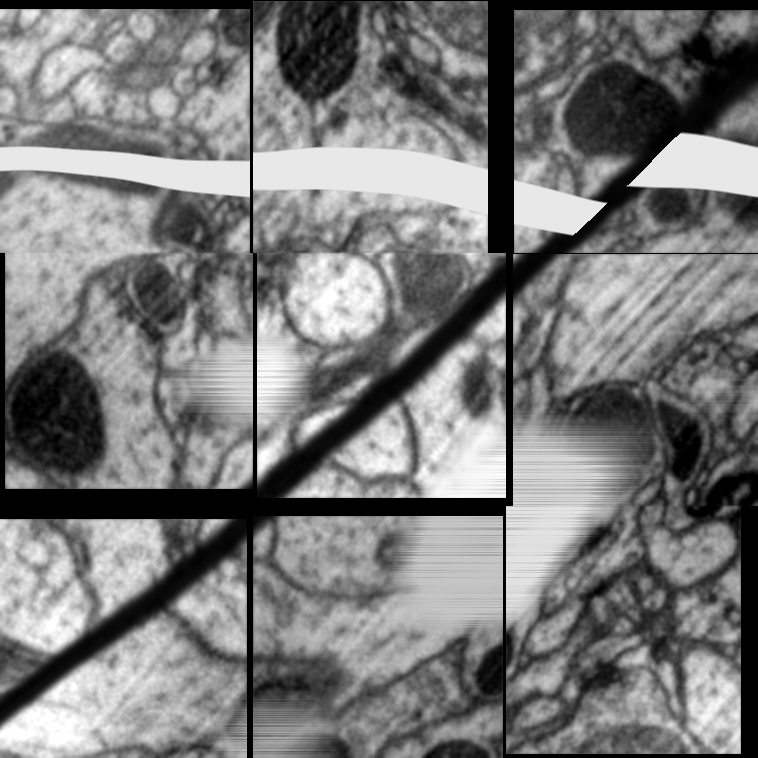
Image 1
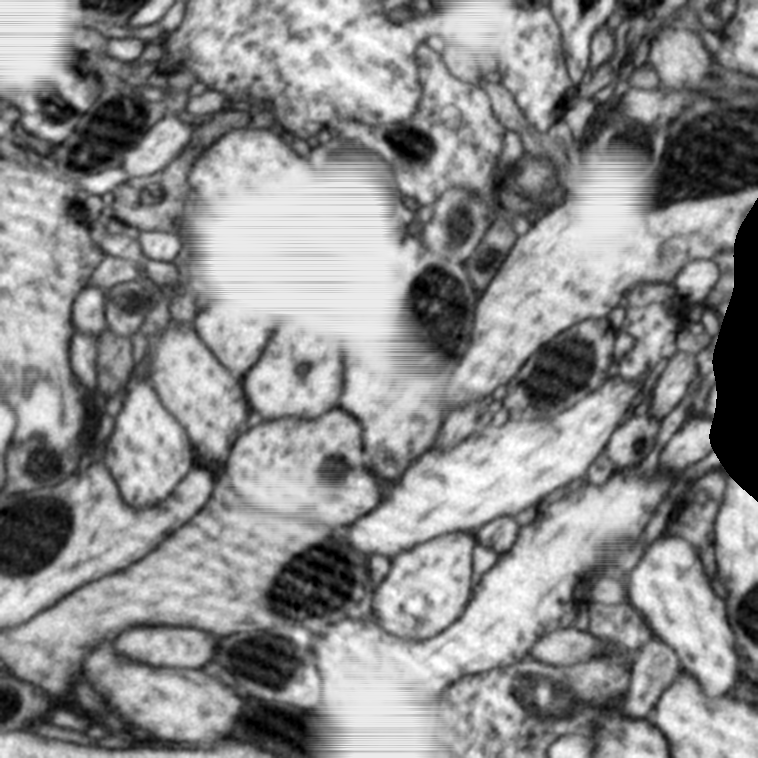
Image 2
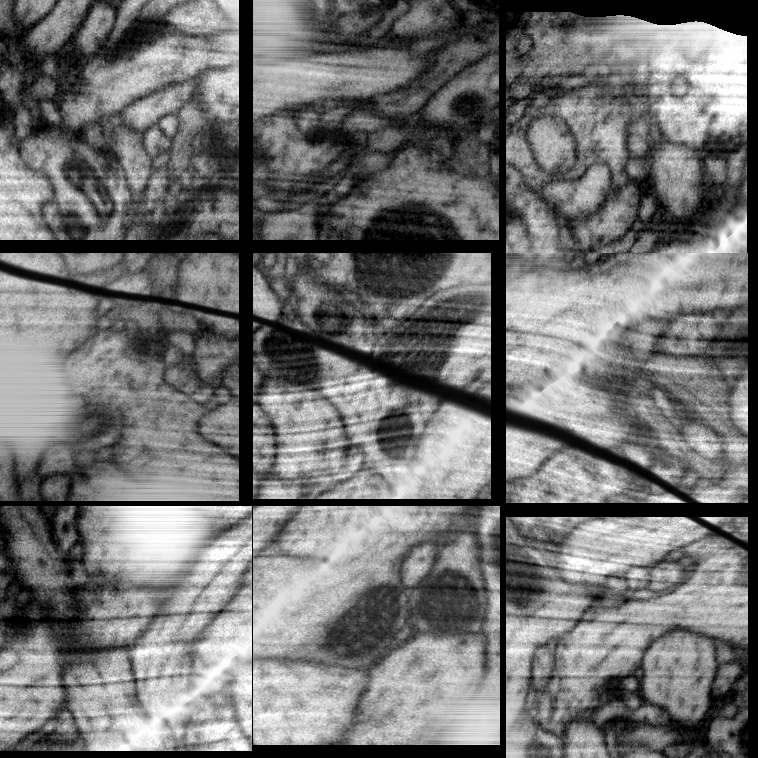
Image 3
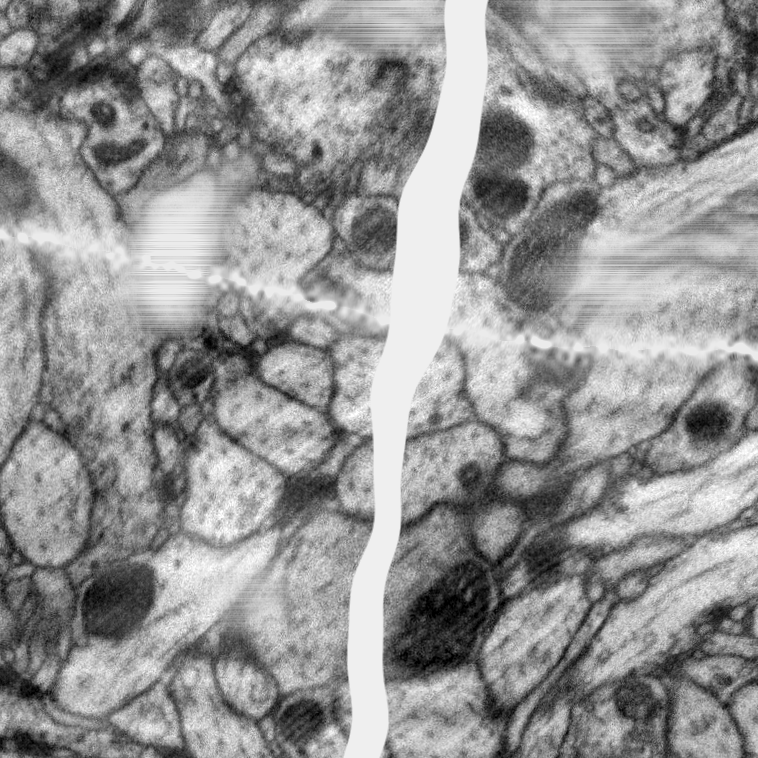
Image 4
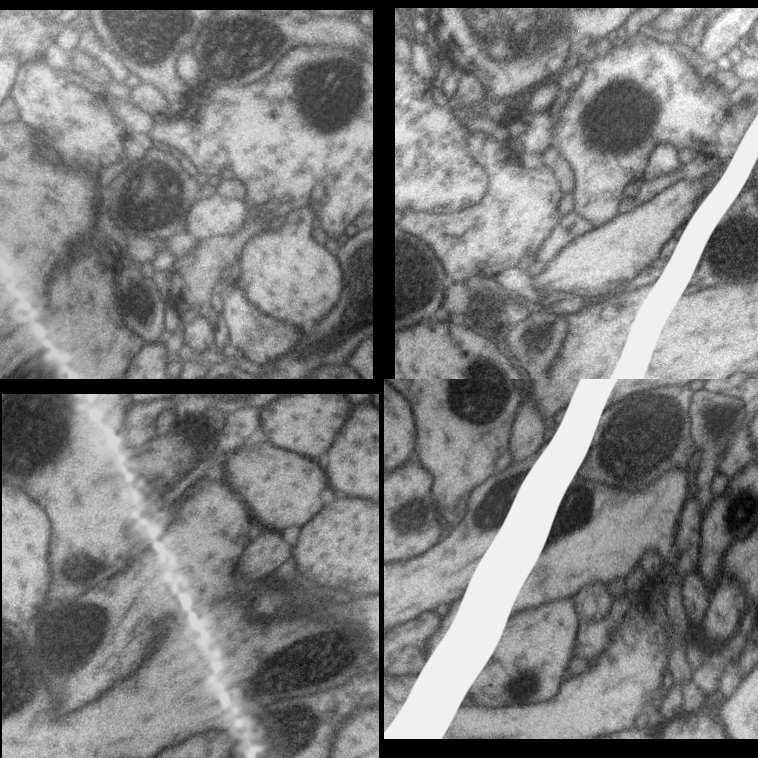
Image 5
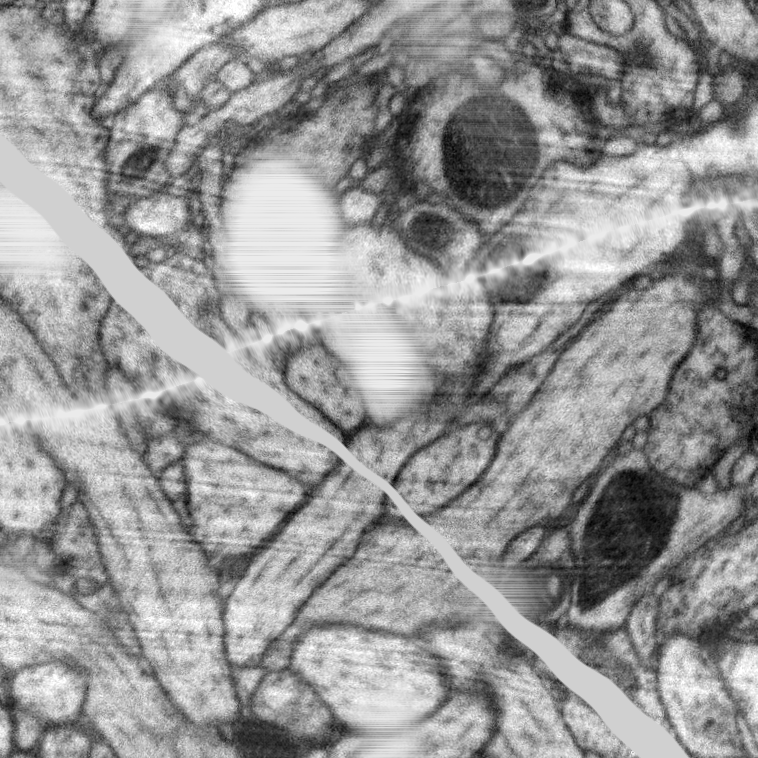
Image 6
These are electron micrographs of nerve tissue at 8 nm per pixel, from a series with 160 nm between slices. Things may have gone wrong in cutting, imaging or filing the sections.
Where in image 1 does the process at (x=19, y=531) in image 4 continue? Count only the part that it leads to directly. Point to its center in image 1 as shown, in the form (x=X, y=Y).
(x=27, y=587)

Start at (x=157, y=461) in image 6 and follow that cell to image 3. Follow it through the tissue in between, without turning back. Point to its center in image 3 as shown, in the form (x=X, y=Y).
(x=59, y=458)

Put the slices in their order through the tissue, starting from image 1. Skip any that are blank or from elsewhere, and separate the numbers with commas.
1, 5, 2, 4, 3, 6

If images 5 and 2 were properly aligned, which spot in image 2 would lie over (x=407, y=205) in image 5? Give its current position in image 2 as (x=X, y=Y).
(x=355, y=108)

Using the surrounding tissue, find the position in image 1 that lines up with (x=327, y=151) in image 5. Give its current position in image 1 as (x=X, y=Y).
(x=322, y=103)

